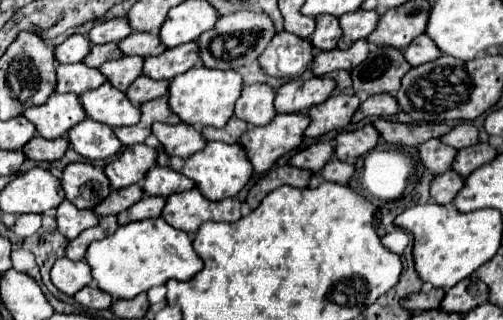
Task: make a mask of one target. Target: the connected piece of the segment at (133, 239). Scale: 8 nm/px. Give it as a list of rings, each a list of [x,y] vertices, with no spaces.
[[[161,218],[119,226],[113,236],[89,244],[85,262],[91,266],[97,288],[111,294],[113,298],[133,298],[153,286],[165,284],[171,278],[189,280],[203,268],[201,258],[193,252],[189,236],[181,230],[175,230]]]

